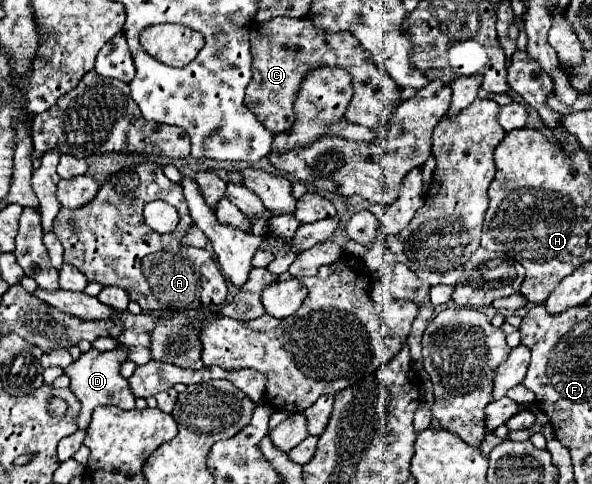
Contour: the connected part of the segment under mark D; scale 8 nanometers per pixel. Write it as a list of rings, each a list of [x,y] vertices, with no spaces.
[[[117,346],[117,350],[113,350],[113,352],[97,352],[95,348],[91,348],[89,352],[83,352],[73,364],[69,364],[65,368],[65,374],[71,378],[69,386],[81,402],[81,414],[79,414],[79,420],[77,420],[79,428],[89,426],[91,414],[97,406],[115,404],[115,406],[121,406],[123,410],[135,408],[135,396],[131,394],[127,380],[119,374],[119,364],[125,358],[127,358],[127,352],[125,352],[123,346]]]

